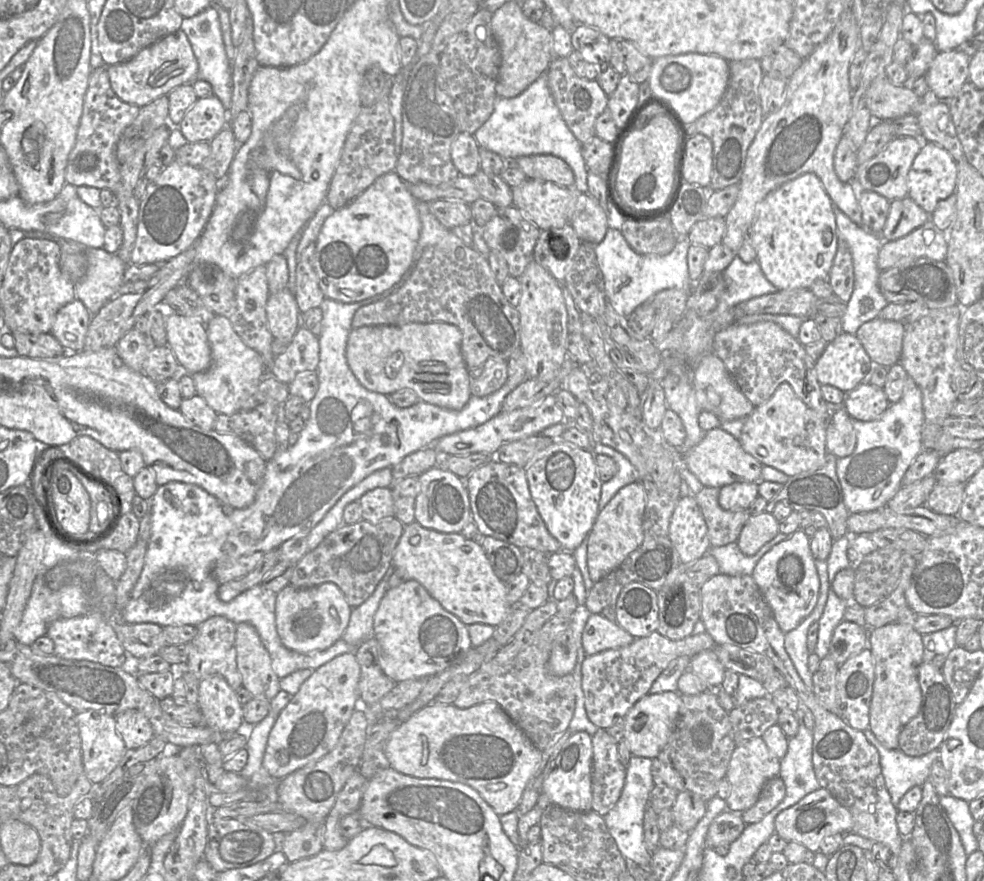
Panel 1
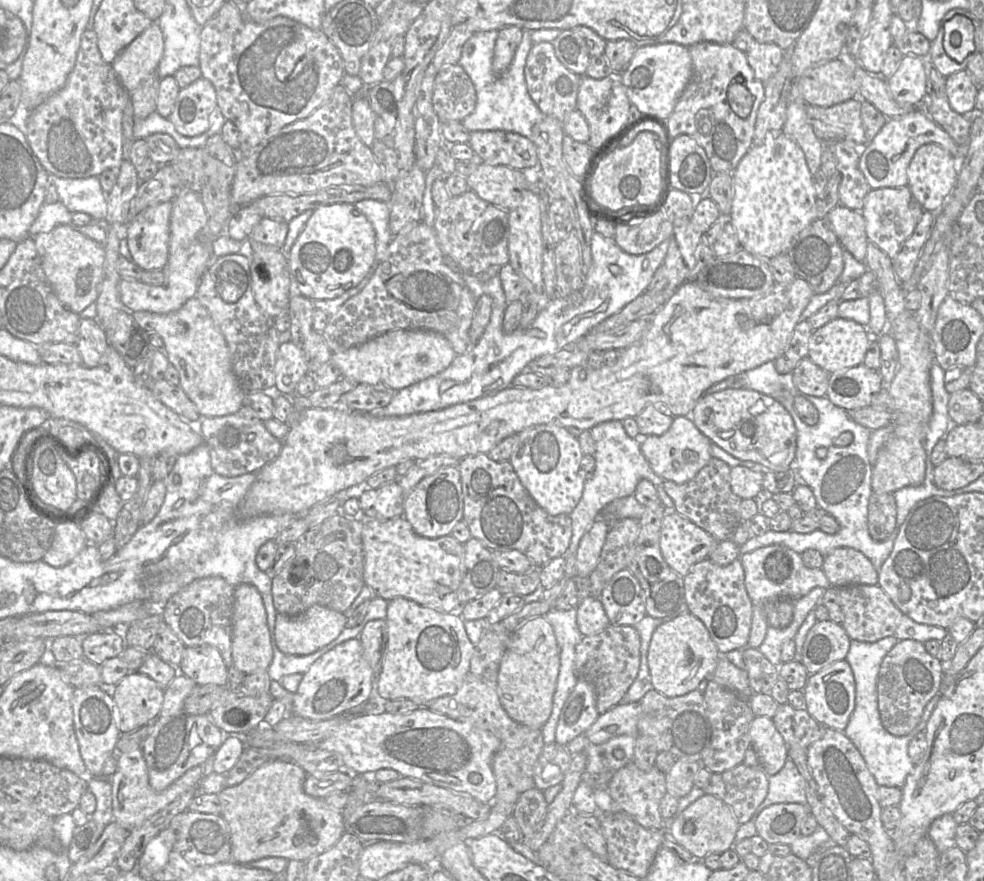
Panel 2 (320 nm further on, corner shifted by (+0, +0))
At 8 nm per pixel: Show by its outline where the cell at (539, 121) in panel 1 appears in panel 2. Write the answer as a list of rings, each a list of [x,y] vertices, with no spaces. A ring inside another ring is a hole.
[[[562,29],[523,30],[522,40],[516,49],[513,61],[500,76],[496,76],[492,70],[494,48],[499,30],[473,33],[463,45],[458,64],[464,68],[471,78],[477,94],[474,111],[461,121],[469,131],[503,130],[531,138],[533,126],[543,118],[544,113],[533,101],[527,89],[525,79],[526,59],[533,44],[542,41],[552,42],[559,36]]]

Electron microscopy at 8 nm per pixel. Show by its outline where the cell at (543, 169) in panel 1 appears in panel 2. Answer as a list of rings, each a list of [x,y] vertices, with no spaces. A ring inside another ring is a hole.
[[[503,130],[470,131],[468,144],[473,149],[475,154],[482,158],[483,163],[491,165],[504,165],[519,170],[539,167],[539,159],[535,144],[529,137],[523,136],[516,132]]]

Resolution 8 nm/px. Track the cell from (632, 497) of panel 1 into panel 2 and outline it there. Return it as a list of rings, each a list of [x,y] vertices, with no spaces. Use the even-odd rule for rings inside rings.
[[[598,518],[583,535],[576,552],[578,576],[588,577],[594,571],[610,528],[607,520]]]

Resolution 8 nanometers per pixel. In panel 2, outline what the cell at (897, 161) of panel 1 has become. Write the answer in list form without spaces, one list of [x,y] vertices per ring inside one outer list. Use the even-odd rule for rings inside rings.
[[[914,108],[903,116],[887,120],[859,157],[859,169],[871,189],[907,186],[907,169],[910,161],[916,150],[927,143],[935,143],[943,147],[956,159],[957,163],[963,161],[968,151],[968,145],[958,146],[951,136],[936,124],[923,109]]]

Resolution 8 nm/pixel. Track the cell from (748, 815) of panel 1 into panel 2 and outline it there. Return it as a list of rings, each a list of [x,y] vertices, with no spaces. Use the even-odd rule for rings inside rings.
[[[740,764],[730,770],[712,773],[705,794],[723,800],[732,810],[739,824],[754,815],[768,794],[769,776],[762,766]]]

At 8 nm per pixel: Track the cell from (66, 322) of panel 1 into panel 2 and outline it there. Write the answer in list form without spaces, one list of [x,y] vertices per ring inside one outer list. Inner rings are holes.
[[[81,319],[76,347],[82,358],[82,365],[96,367],[104,356],[107,347],[106,332],[96,319]]]

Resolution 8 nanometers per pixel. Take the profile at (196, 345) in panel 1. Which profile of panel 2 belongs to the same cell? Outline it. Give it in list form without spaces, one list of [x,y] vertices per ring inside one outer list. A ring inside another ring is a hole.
[[[190,190],[181,191],[172,201],[168,261],[162,271],[165,282],[160,286],[137,280],[121,279],[120,299],[130,311],[148,311],[168,314],[179,310],[187,300],[195,297],[201,277],[214,259],[213,240],[217,237],[208,228],[208,215],[200,195]]]

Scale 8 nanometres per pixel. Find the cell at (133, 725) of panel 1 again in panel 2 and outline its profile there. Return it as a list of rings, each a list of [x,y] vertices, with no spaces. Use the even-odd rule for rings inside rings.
[[[132,671],[111,688],[111,696],[117,707],[119,731],[130,733],[157,719],[164,690],[148,676]]]

